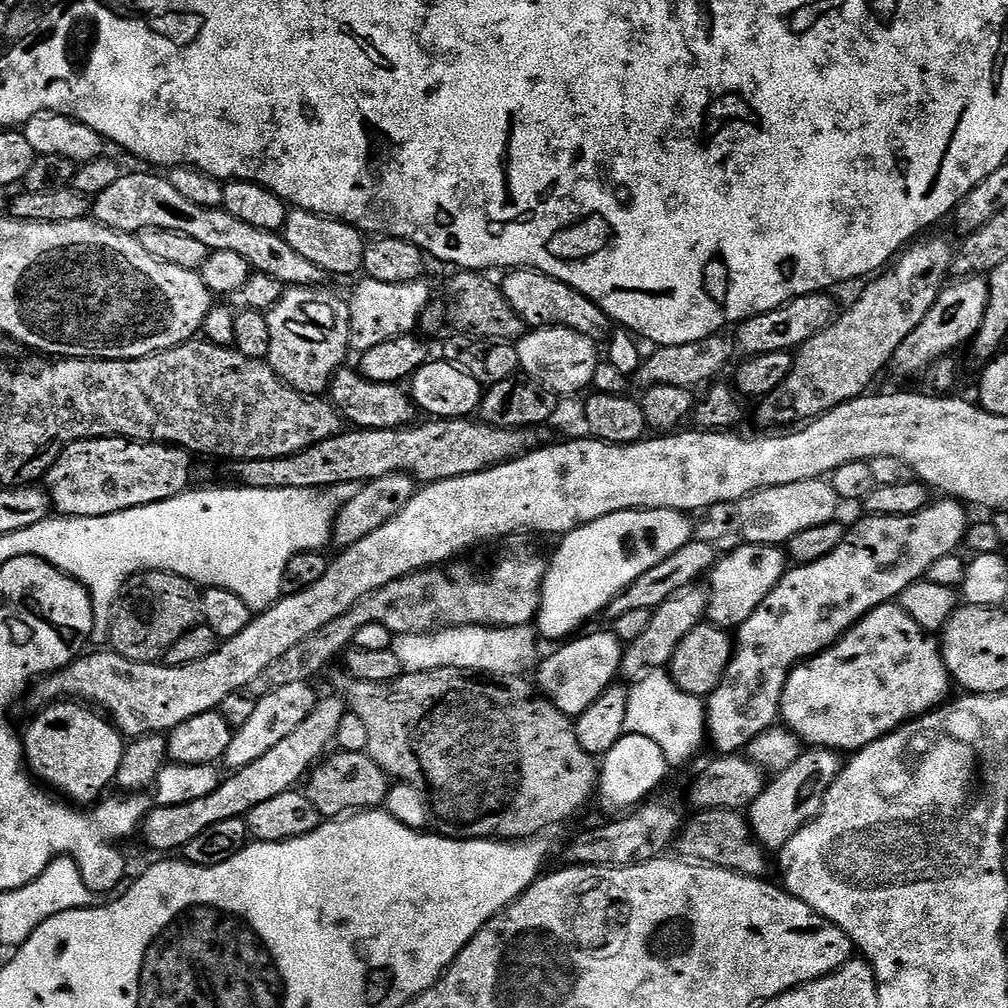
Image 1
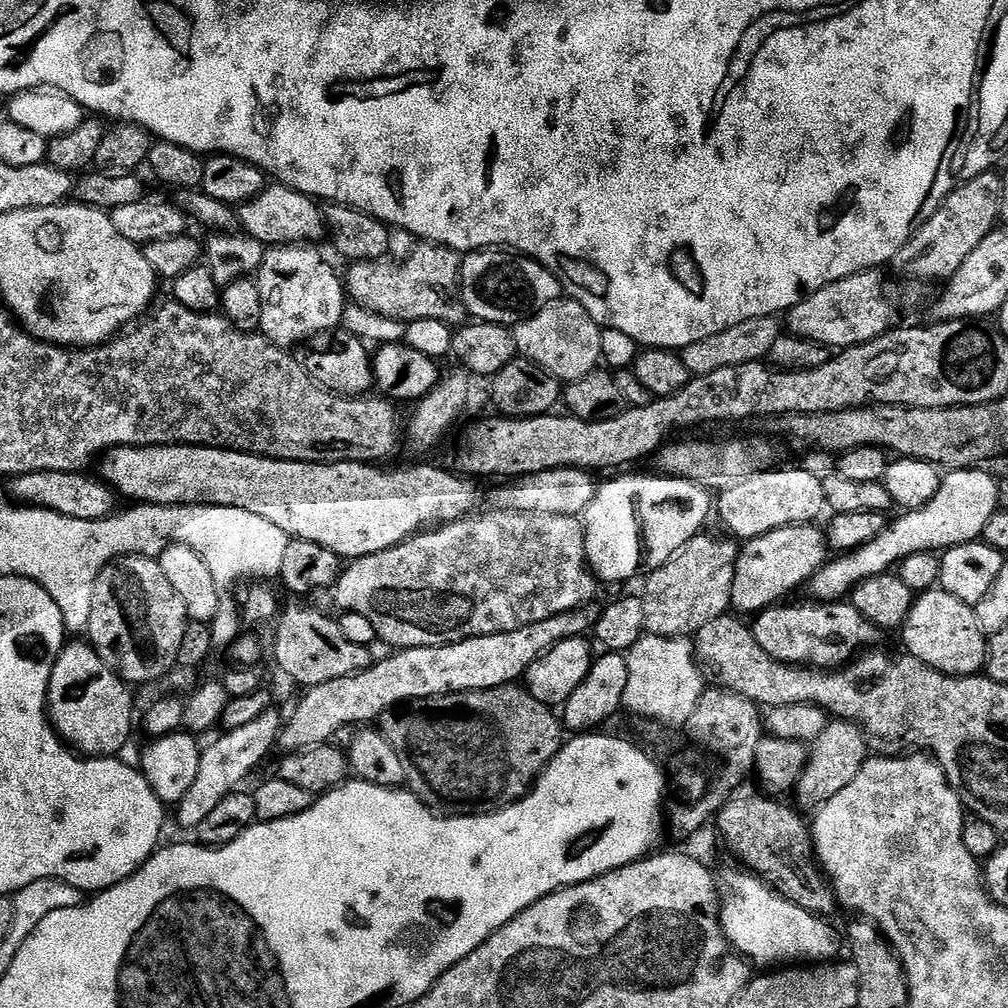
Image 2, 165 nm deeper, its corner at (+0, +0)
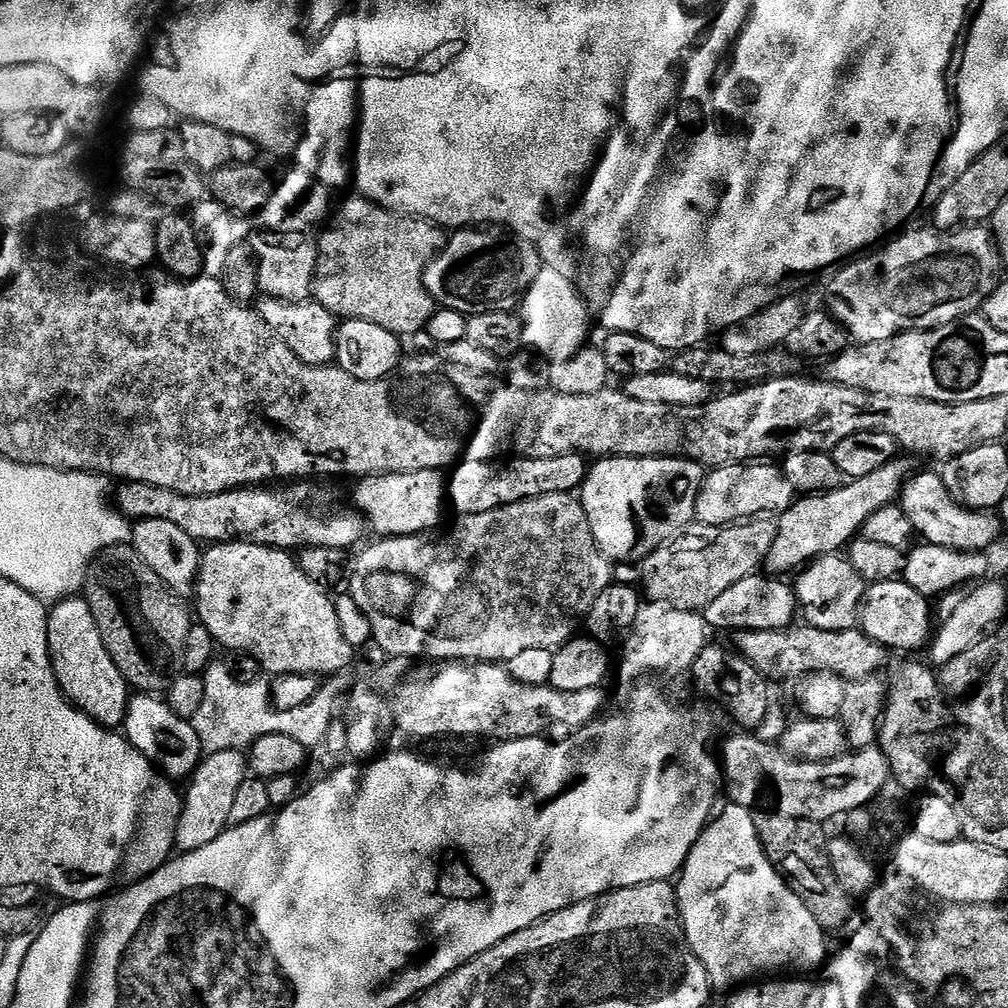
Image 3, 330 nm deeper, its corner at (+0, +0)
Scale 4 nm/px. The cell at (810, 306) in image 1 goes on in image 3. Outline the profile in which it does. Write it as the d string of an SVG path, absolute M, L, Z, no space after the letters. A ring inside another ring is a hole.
M966 226L957 230L940 231L932 228L912 230L900 234L905 236L897 235L892 238L897 240L889 239L889 244L881 252L873 251L871 254L861 255L845 263L835 273L837 276L828 284L827 311L849 333L855 336L856 332L857 341L866 344L886 342L903 332L929 332L931 328L954 324L966 316L979 313L986 298L993 293L1002 278L999 247L993 235L986 228L986 231L982 228L985 227Z

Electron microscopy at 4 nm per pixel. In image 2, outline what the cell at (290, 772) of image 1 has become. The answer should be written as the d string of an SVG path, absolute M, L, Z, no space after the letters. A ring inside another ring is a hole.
M593 602L566 614L546 618L546 622L534 622L530 626L522 626L518 630L502 634L466 638L462 642L446 646L393 651L390 658L373 663L358 674L334 678L334 682L322 682L307 689L303 693L305 696L297 702L292 717L283 721L279 747L284 747L285 753L316 748L319 744L329 743L333 734L342 730L342 726L371 725L379 721L384 713L411 705L417 700L515 684L527 677L530 666L534 666L538 658L558 646L558 642L587 637L595 629L601 611L601 605Z

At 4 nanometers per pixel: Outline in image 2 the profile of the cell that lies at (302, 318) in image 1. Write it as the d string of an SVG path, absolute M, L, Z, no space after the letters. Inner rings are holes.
M275 245L267 249L256 273L262 297L261 333L288 350L341 325L348 305L346 288L333 268L311 245Z

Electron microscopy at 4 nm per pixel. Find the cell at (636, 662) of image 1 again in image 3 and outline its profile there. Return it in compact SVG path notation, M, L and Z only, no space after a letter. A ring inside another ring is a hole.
M753 518L747 522L722 528L696 526L654 550L642 562L644 588L649 601L669 603L684 611L703 613L714 598L719 598L742 578L757 575L756 568L767 561L770 546L774 546L777 521Z

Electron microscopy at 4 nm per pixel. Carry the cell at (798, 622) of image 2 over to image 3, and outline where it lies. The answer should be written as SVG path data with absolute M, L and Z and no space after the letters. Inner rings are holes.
M757 574L742 578L730 590L719 598L714 598L710 606L703 610L703 618L709 629L729 628L732 634L742 632L761 632L762 630L774 630L779 632L785 628L793 627L795 616L798 616L796 594L791 583L783 584L783 579L769 578L767 575Z

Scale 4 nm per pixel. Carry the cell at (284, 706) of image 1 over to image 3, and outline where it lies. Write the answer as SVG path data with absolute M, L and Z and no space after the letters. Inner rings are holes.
M222 749L201 759L190 779L188 789L182 792L182 803L174 820L174 844L181 853L192 852L215 840L221 831L220 811L229 796L246 779L246 756L243 751Z

